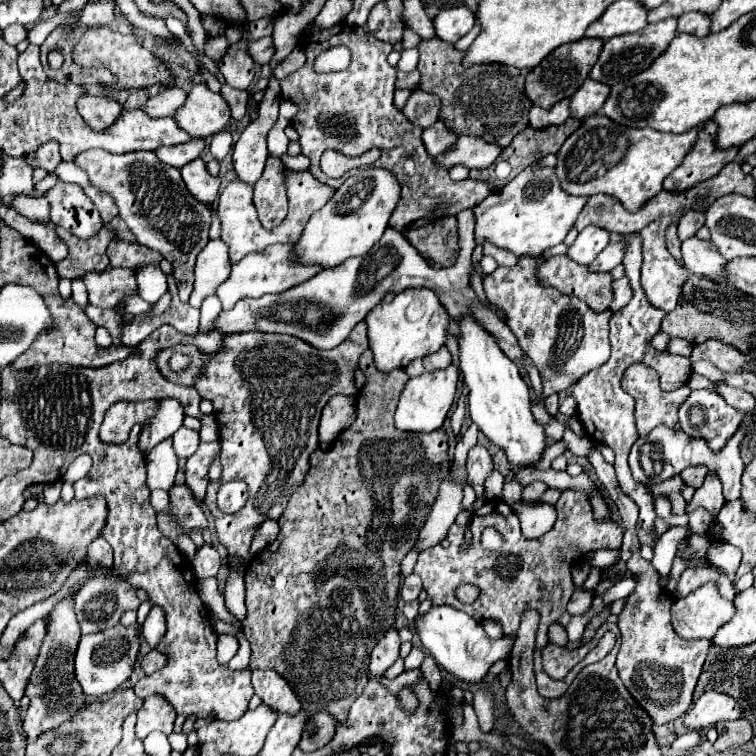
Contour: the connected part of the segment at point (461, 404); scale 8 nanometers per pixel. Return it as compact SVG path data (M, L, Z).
M463 395L458 399L457 408L451 417L450 425L455 435L460 434L460 430L463 426L463 420L467 413L465 399L466 397Z

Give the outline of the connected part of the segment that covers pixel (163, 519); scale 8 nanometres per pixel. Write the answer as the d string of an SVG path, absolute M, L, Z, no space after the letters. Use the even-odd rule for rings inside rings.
M173 486L169 490L171 510L169 512L157 512L157 524L165 538L173 540L173 544L179 544L179 534L191 534L191 530L201 530L203 540L212 546L211 532L207 518L201 510L201 506L195 502L191 490L187 486Z

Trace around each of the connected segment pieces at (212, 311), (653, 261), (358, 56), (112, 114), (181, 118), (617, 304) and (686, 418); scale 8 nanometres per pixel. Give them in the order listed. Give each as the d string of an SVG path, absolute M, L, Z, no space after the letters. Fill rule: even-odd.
M215 294L213 296L207 296L203 300L203 306L201 306L201 324L199 324L199 330L203 334L207 334L211 330L211 326L217 320L219 312L221 312L221 302L217 300L217 296Z
M661 216L661 220L653 220L653 224L647 224L641 230L643 236L643 268L641 268L641 286L645 290L647 300L661 308L663 312L671 312L677 306L681 286L689 276L689 270L679 266L677 260L667 252L665 248L665 228L669 228L671 222L677 222L677 216Z
M343 22L327 30L315 28L303 40L303 50L307 56L307 64L281 82L281 98L293 100L293 104L297 104L299 108L297 116L293 116L291 120L291 126L299 134L301 154L311 160L309 172L317 180L333 188L341 186L341 180L327 178L319 168L319 158L325 150L335 150L345 156L359 156L363 152L379 148L381 158L377 158L371 166L389 170L401 184L401 200L389 220L389 226L399 232L421 218L431 218L431 214L435 214L435 218L457 216L461 210L475 208L481 200L493 194L489 184L481 180L469 178L467 182L453 182L447 170L439 168L427 154L421 142L423 130L413 126L403 116L403 112L395 108L393 90L397 70L387 62L387 54L393 50L391 44L385 44L371 34L355 36L353 28ZM337 44L343 44L353 52L353 64L337 74L317 74L313 70L313 60L319 56L317 52Z
M85 94L81 96L81 100L77 100L77 112L81 112L81 118L93 130L105 130L107 126L113 124L113 120L117 120L121 104L111 96Z
M197 84L173 118L193 138L209 138L229 124L231 110L221 94L211 92L207 84Z
M621 278L621 280L613 280L611 284L613 290L613 302L609 304L609 310L617 312L619 308L623 308L629 300L631 300L631 288L629 288L629 280Z
M711 390L691 392L679 408L679 428L693 438L703 438L713 452L725 446L743 418L745 412L735 410Z

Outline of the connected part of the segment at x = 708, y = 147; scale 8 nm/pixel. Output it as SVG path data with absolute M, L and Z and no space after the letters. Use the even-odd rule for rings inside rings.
M711 120L709 124L703 124L697 134L697 142L687 152L685 162L681 162L663 184L663 190L667 192L685 192L721 172L721 168L735 160L737 148L729 150L717 150L715 144L715 132L717 126Z

